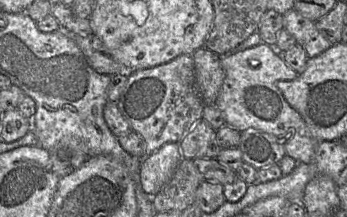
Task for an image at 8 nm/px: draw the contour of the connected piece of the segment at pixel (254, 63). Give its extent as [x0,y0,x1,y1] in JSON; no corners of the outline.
[215,43,319,164]

